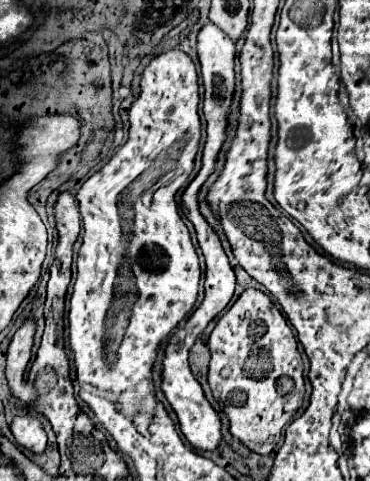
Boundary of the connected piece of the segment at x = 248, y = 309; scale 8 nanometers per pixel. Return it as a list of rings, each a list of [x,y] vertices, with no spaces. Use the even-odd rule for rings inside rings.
[[[246,289],[218,319],[208,345],[212,353],[208,383],[230,419],[230,433],[258,455],[272,453],[282,437],[282,427],[304,399],[304,365],[288,321],[266,293]]]

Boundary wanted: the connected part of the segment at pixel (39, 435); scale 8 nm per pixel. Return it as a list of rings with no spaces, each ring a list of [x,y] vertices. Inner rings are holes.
[[[22,415],[22,417],[14,417],[12,421],[12,435],[16,437],[16,441],[26,447],[28,451],[42,455],[46,449],[46,431],[42,427],[42,423],[32,417],[32,415]]]

